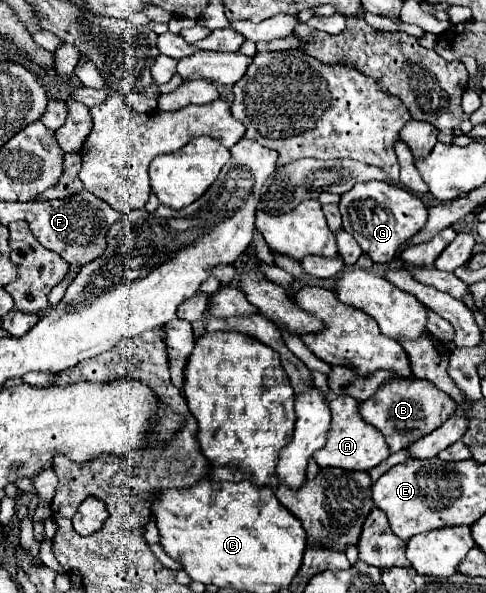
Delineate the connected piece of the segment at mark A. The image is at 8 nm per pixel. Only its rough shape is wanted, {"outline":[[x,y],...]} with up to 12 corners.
{"outline":[[351,396],[331,400],[321,468],[367,472],[391,454]]}

